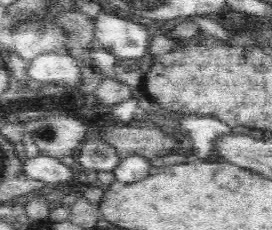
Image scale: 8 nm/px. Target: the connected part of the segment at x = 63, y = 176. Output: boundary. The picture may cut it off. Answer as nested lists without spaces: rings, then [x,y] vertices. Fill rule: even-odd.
[[[44,154],[26,158],[23,169],[30,178],[53,185],[65,185],[73,175],[70,167],[64,165],[60,159]]]

